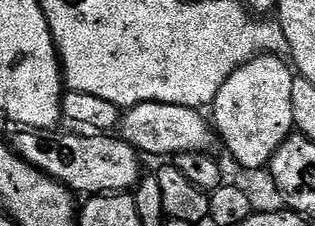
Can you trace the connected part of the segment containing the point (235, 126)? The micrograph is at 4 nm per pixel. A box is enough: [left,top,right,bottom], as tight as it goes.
[210,54,294,170]

